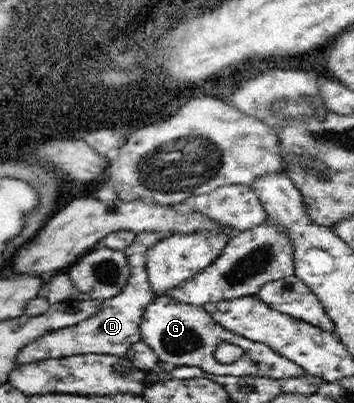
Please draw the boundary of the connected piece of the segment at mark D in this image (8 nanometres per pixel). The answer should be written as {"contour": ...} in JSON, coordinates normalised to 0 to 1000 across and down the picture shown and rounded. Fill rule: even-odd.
{"contour":[[[424,566],[384,576],[381,593],[345,620],[364,680],[356,705],[339,717],[339,725],[328,734],[294,742],[282,767],[246,794],[226,799],[220,809],[136,824],[124,834],[113,834],[102,849],[79,854],[79,864],[68,864],[51,878],[45,898],[51,903],[85,903],[85,898],[130,893],[130,888],[186,888],[186,883],[254,878],[254,873],[288,881],[311,878],[311,883],[356,883],[370,871],[373,859],[395,846],[387,809],[395,806],[407,759],[444,734],[424,710],[415,677],[418,628],[455,596],[472,593],[486,576],[492,576],[492,568],[463,566]]]}

